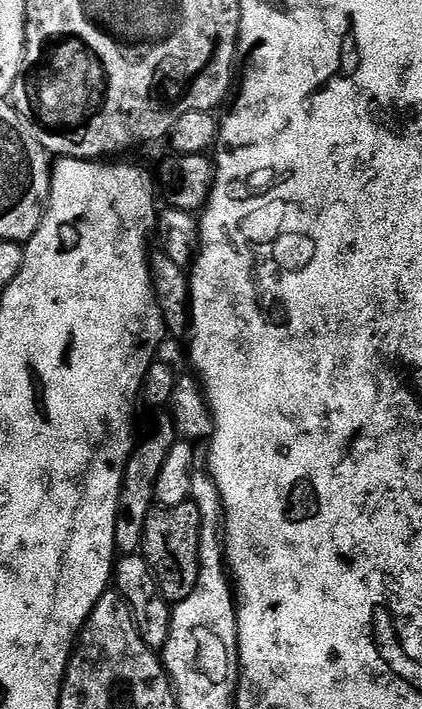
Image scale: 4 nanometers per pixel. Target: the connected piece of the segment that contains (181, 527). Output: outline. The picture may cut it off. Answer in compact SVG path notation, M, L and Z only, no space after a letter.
M194 503L169 508L153 507L146 518L144 527L144 543L142 555L145 562L152 567L152 577L160 587L169 605L174 606L186 598L194 590L198 582L198 566L200 565L200 511Z

